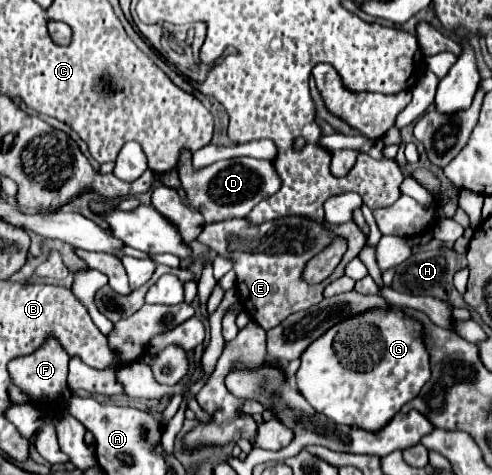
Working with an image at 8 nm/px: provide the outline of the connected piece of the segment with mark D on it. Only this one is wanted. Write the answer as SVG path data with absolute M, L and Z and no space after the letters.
M182 150L177 169L188 206L196 208L204 216L206 224L230 218L244 218L258 202L262 202L266 196L272 196L280 188L280 178L276 176L270 160L228 158L218 160L206 168L194 170L192 153L189 150Z

